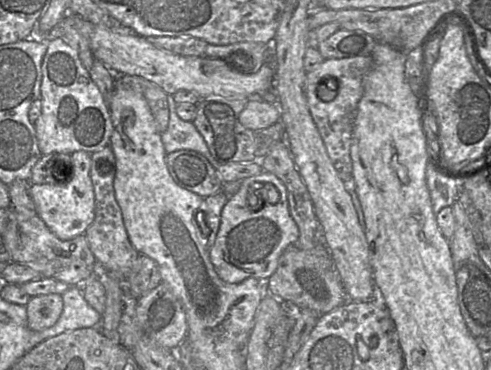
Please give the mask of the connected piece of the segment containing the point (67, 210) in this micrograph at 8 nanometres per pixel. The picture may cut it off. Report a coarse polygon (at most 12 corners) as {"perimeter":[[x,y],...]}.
{"perimeter":[[71,154],[64,182],[32,184],[36,212],[61,240],[95,218],[91,154]]}

